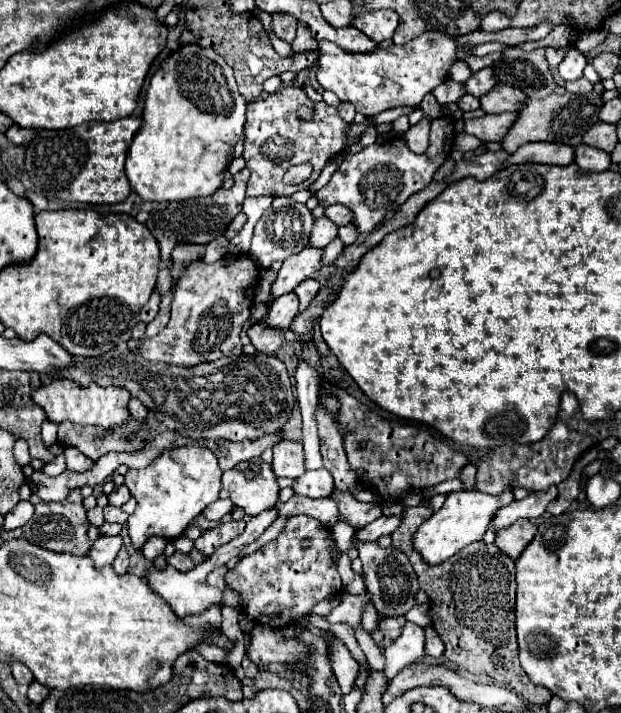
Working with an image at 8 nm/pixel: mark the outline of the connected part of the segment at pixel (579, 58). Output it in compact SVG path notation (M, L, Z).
M571 49L567 53L567 57L559 63L559 75L563 81L575 81L575 79L581 79L583 77L583 69L587 65L587 57L577 51L577 49Z

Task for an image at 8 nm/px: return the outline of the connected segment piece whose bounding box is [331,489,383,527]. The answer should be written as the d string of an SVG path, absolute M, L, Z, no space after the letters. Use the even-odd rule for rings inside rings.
M337 489L333 491L331 499L337 503L339 513L345 517L345 521L353 527L363 527L367 523L371 523L373 519L381 517L381 505L371 505L371 503L359 503L357 499L353 499L349 493L337 493Z

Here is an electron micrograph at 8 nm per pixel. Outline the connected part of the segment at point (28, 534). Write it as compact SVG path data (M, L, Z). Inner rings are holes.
M73 489L65 501L59 503L47 503L43 499L39 499L37 495L31 495L31 503L35 507L35 517L23 525L17 531L3 531L1 537L3 539L11 539L11 537L23 537L39 547L51 549L55 553L71 553L71 555L87 555L91 549L91 541L87 537L87 515L85 515L85 507L83 507L83 495L77 493L77 489ZM45 515L63 515L63 517L45 517Z

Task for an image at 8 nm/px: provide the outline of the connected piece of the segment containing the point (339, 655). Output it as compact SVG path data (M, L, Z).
M325 631L325 635L329 637L329 651L331 651L331 665L333 665L333 673L337 677L337 683L341 687L343 693L349 693L355 687L355 679L359 675L359 665L357 661L351 657L349 649L345 647L345 643L331 631Z

